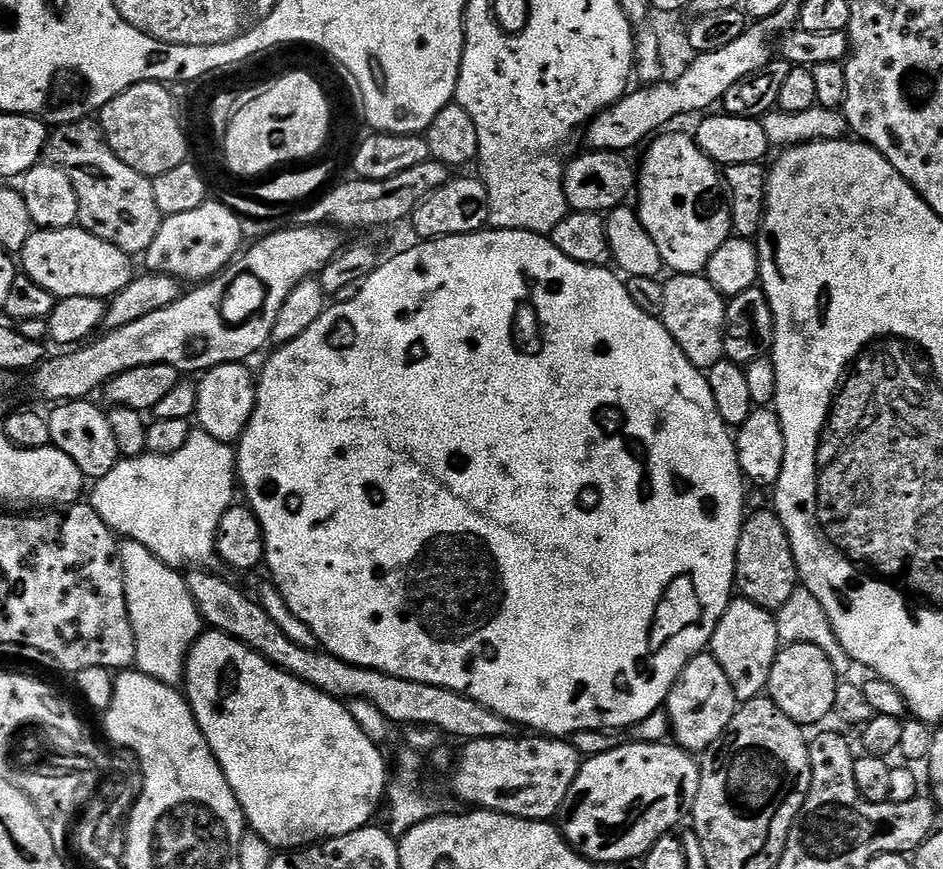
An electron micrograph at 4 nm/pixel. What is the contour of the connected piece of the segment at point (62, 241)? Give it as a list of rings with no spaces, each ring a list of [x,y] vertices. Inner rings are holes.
[[[79,226],[34,230],[24,249],[18,253],[18,260],[22,265],[23,275],[38,282],[42,290],[57,298],[111,298],[117,296],[134,275],[133,257],[129,253],[118,250],[118,246]]]

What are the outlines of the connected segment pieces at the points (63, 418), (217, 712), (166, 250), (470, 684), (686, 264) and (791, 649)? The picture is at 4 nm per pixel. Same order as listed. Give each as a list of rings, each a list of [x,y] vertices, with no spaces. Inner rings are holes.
[[[91,399],[70,400],[55,405],[53,412],[47,413],[50,426],[51,447],[62,450],[82,470],[89,481],[100,480],[110,470],[114,470],[116,461],[121,459],[118,442],[114,442],[114,430],[110,430],[108,412],[98,405],[91,404]]]
[[[215,630],[205,631],[193,642],[192,649],[188,651],[188,662],[184,666],[182,684],[183,687],[188,687],[187,702],[196,715],[196,721],[210,746],[213,758],[218,762],[218,766],[222,766],[222,774],[226,774],[226,782],[230,782],[230,790],[234,790],[238,798],[247,827],[257,832],[272,849],[299,850],[305,846],[333,840],[336,836],[345,836],[359,828],[367,828],[373,823],[372,815],[386,796],[386,789],[390,783],[390,771],[388,772],[388,764],[380,753],[381,745],[370,739],[362,730],[362,726],[358,726],[358,722],[354,722],[345,701],[337,700],[336,697],[310,686],[297,676],[284,672],[266,658],[262,658],[262,654],[258,654],[253,648],[247,648],[242,642]]]
[[[206,202],[198,210],[187,214],[174,214],[161,219],[158,234],[150,242],[147,252],[143,253],[147,271],[173,276],[181,282],[203,282],[220,275],[237,256],[241,255],[240,243],[244,240],[241,217],[231,207],[224,204]]]
[[[492,228],[416,242],[413,248],[390,257],[381,268],[371,272],[372,269],[355,289],[356,296],[349,295],[344,298],[349,300],[333,308],[332,305],[325,307],[306,334],[298,334],[294,342],[279,345],[276,353],[265,362],[264,369],[258,372],[256,409],[238,441],[236,474],[239,487],[248,495],[246,504],[264,531],[264,559],[266,567],[272,571],[271,583],[282,594],[286,606],[290,606],[294,618],[310,626],[323,651],[359,668],[377,668],[394,678],[454,690],[466,698],[474,698],[474,702],[482,702],[482,706],[494,710],[494,714],[502,714],[502,718],[521,729],[533,728],[536,731],[533,733],[548,738],[572,738],[575,732],[628,728],[650,719],[659,708],[661,711],[665,707],[670,690],[685,666],[711,645],[714,630],[734,599],[738,538],[746,519],[746,481],[738,462],[733,433],[728,424],[722,422],[718,406],[714,406],[707,375],[682,354],[678,342],[674,342],[657,317],[634,306],[627,283],[611,267],[574,262],[574,258],[566,258],[547,235],[538,232]]]
[[[667,132],[651,141],[653,144],[644,158],[644,165],[639,165],[638,211],[642,226],[646,226],[646,234],[654,238],[654,246],[658,246],[658,254],[662,254],[665,269],[672,274],[695,276],[707,269],[710,258],[714,258],[714,250],[733,235],[732,202],[728,199],[721,169],[702,151],[695,139],[689,133],[687,136],[684,132]]]
[[[785,644],[774,658],[774,667],[770,670],[770,682],[766,694],[795,724],[809,726],[820,724],[834,713],[834,694],[838,677],[830,658],[818,646],[809,644]]]

